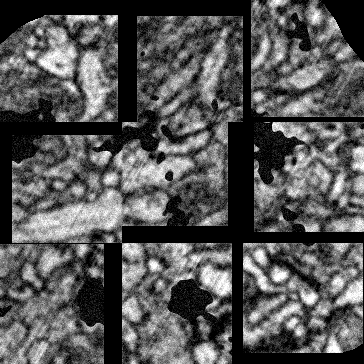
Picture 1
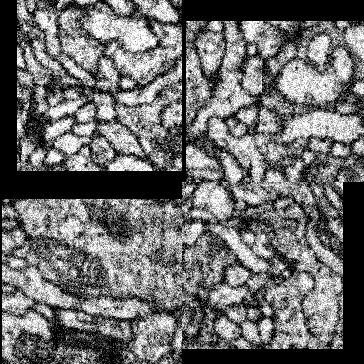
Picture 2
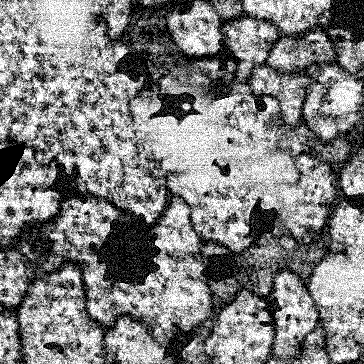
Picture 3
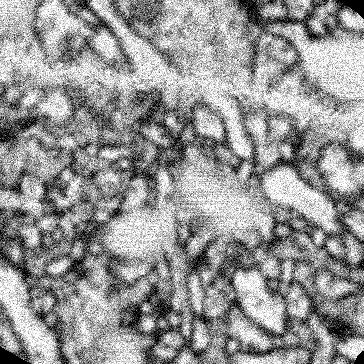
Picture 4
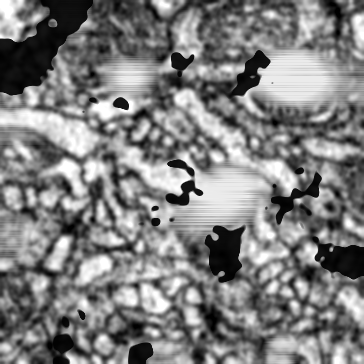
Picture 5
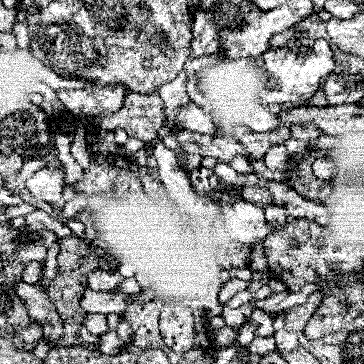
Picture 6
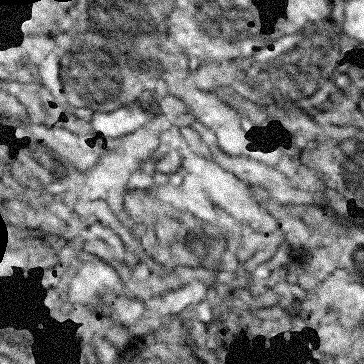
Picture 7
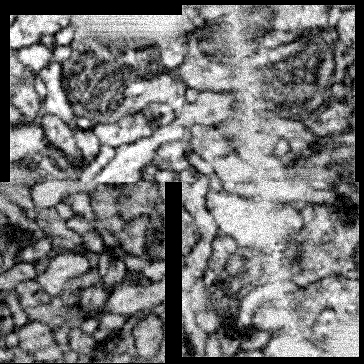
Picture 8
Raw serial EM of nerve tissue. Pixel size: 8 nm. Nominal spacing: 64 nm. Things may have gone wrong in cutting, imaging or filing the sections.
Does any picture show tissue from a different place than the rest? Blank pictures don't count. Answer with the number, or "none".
3

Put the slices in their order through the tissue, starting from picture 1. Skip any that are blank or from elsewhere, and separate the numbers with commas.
1, 5, 7, 8, 6, 2, 4

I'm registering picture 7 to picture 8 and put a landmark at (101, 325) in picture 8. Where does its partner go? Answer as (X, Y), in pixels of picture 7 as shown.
(124, 330)

